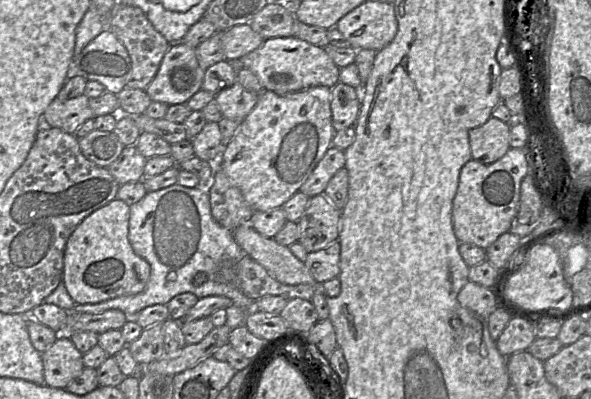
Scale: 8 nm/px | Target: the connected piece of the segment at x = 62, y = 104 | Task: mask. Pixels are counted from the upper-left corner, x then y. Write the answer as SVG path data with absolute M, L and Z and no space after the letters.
M84 94L68 100L56 97L43 113L43 127L59 128L74 134L86 120L95 117L89 106L89 98Z

